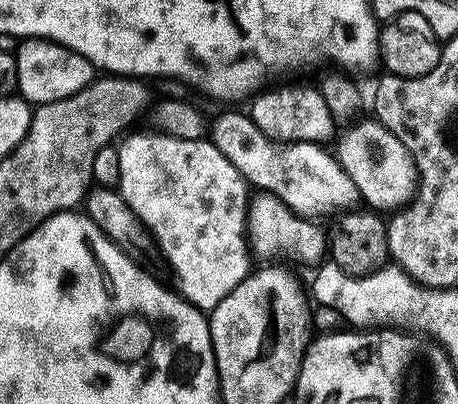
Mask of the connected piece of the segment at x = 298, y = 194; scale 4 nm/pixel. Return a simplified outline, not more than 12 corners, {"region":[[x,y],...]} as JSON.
{"region":[[248,113],[211,140],[250,187],[305,219],[356,205],[355,180],[319,142],[278,144]]}

